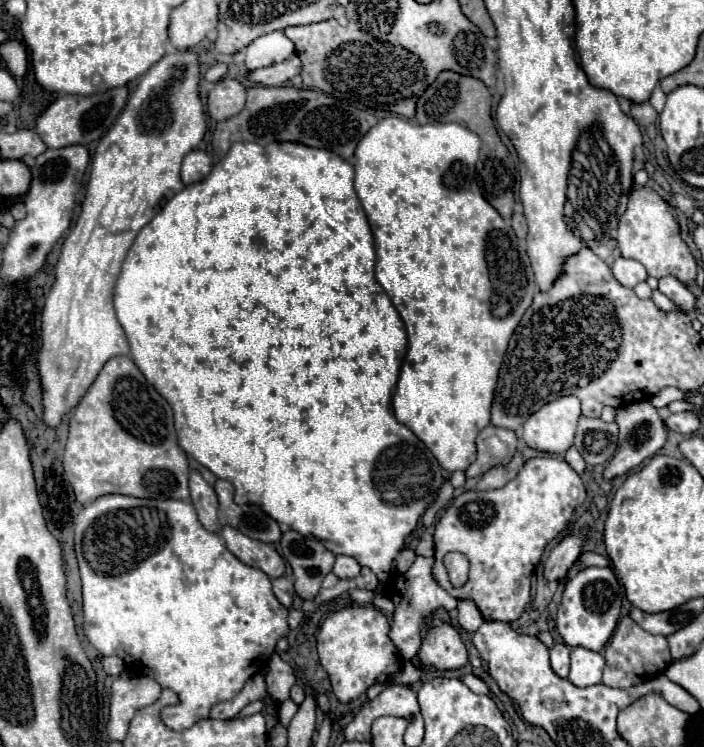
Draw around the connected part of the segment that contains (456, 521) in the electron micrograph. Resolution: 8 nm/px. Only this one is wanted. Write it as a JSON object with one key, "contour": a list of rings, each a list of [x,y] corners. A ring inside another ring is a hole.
{"contour":[[[536,456],[526,460],[518,476],[494,492],[462,492],[436,524],[434,576],[438,584],[454,598],[474,600],[484,620],[518,620],[530,602],[530,578],[542,560],[542,550],[568,526],[574,510],[584,500],[586,488],[582,478],[558,456]],[[450,550],[462,552],[470,562],[468,582],[462,588],[450,584],[442,564]]]}

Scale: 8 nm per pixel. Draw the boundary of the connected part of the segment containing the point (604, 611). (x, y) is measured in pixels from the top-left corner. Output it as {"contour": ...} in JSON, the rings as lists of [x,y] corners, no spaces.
{"contour":[[[584,568],[580,570],[566,586],[564,586],[564,596],[562,604],[558,608],[558,618],[556,618],[556,628],[562,636],[562,640],[568,646],[582,646],[588,650],[598,652],[608,638],[612,636],[618,616],[620,616],[620,606],[622,606],[622,596],[620,596],[620,584],[610,568]]]}

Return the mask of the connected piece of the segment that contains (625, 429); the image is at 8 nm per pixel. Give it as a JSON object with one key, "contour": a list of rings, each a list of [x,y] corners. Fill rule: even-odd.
{"contour":[[[640,400],[640,402],[628,404],[628,406],[622,406],[616,414],[616,422],[620,426],[618,450],[604,470],[606,480],[612,480],[616,476],[626,474],[628,470],[638,468],[646,458],[652,458],[666,444],[666,436],[668,436],[668,426],[664,426],[662,414],[652,406],[650,400]]]}

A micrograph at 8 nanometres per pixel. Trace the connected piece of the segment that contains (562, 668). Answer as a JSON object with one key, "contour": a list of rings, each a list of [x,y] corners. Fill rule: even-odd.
{"contour":[[[556,644],[550,650],[550,664],[552,664],[552,670],[560,678],[568,676],[568,670],[570,670],[570,650],[568,650],[566,644]]]}

